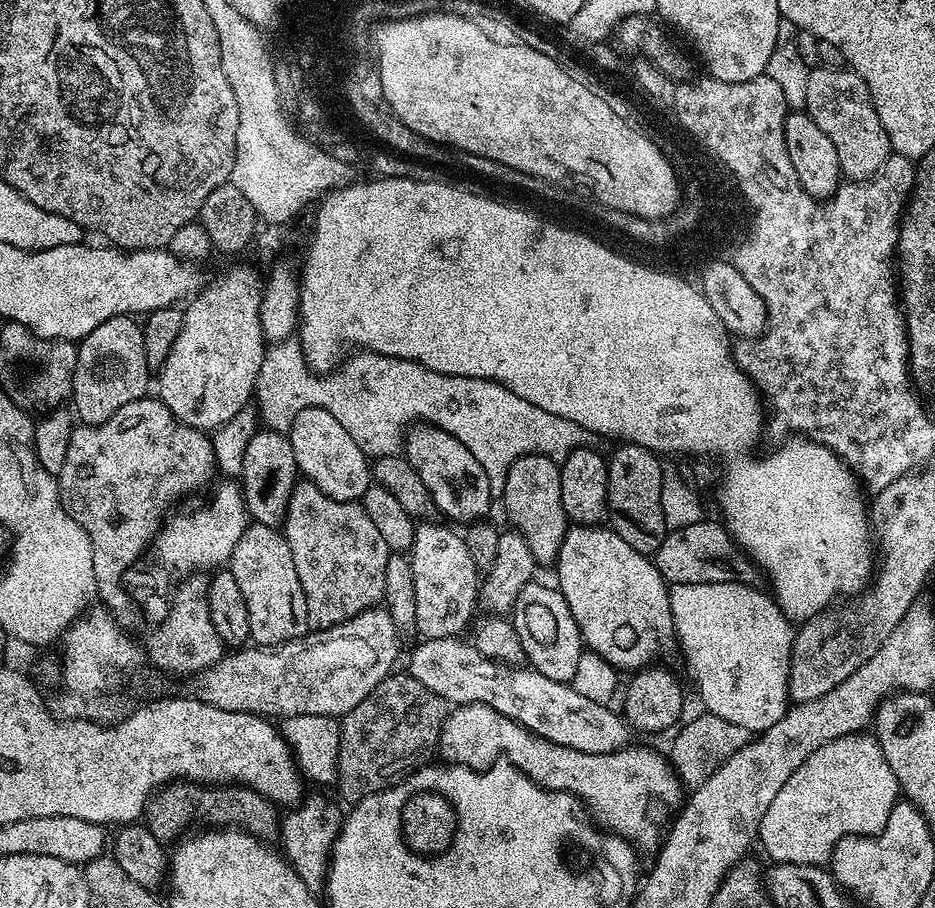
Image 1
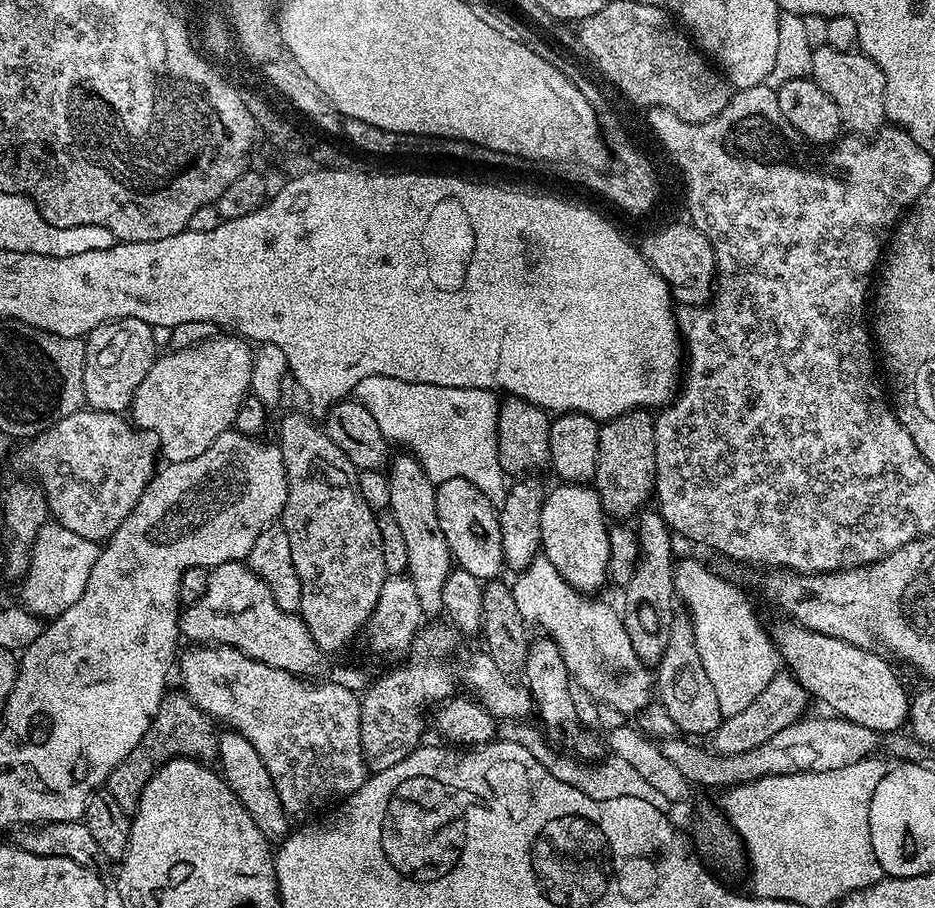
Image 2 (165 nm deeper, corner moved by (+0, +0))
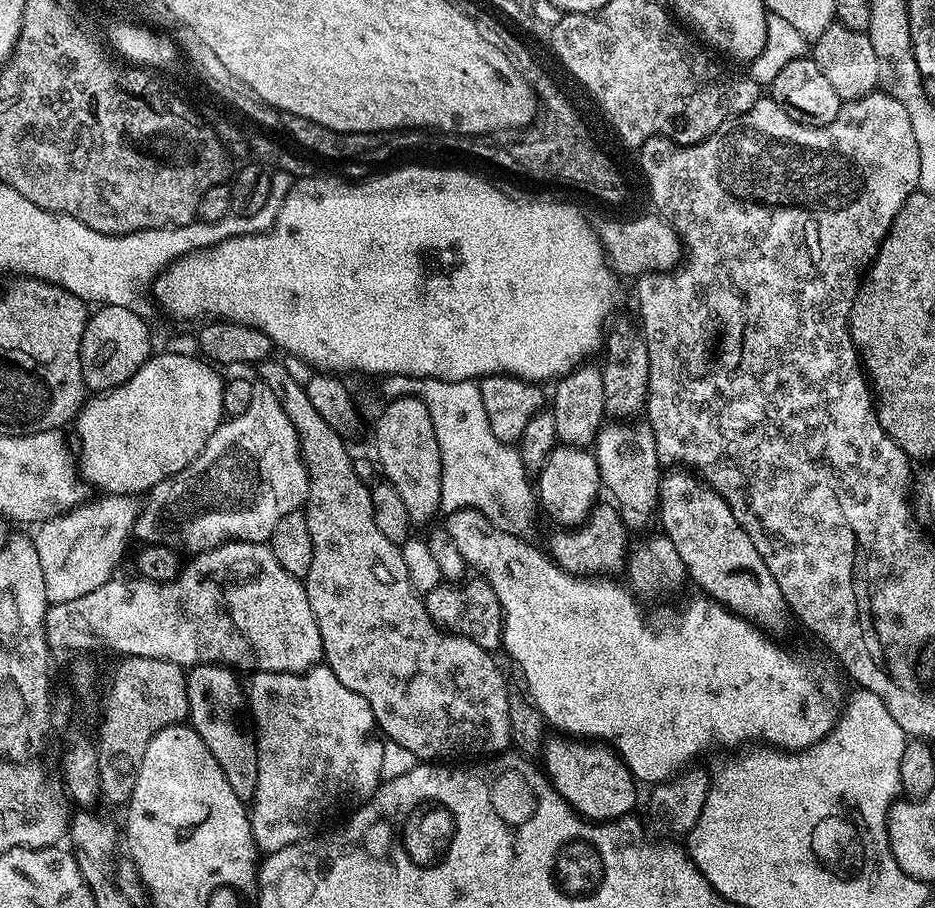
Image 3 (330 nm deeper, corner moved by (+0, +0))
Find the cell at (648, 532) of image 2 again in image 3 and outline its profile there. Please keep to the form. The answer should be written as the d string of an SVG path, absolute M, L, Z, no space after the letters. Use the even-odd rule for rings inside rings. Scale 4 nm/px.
M636 422L605 423L596 433L594 455L603 491L612 495L609 496L611 503L620 511L624 525L629 530L636 530L657 519L662 465L654 442L654 430L647 422L632 423Z

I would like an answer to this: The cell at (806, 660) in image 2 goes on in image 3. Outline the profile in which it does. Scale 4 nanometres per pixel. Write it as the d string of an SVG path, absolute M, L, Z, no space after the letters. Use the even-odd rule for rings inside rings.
M676 466L665 471L660 477L660 489L658 490L660 507L658 509L658 524L661 524L663 535L674 542L678 554L682 557L684 570L689 581L692 580L701 588L705 597L711 598L718 604L724 605L729 612L735 612L746 620L769 633L777 634L784 628L784 612L786 616L786 605L784 595L774 582L774 574L766 566L762 554L758 554L758 546L742 530L738 518L730 510L730 506L721 498L710 485L705 484L695 472L683 467Z

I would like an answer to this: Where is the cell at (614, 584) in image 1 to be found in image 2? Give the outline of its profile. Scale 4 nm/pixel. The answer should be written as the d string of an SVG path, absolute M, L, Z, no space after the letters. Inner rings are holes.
M588 484L555 485L557 488L547 493L544 498L542 514L542 542L540 543L542 555L550 560L568 582L585 594L596 594L600 587L610 580L608 563L610 562L610 538L608 537L609 521L602 502L598 498L595 487Z

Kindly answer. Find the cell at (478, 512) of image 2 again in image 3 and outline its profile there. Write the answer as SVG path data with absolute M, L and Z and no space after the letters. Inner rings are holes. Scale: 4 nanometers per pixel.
M459 508L457 512L449 512L446 519L448 519L446 527L458 546L458 554L462 554L469 569L477 568L480 571L477 573L483 580L490 582L494 594L498 594L500 609L504 611L503 651L506 650L512 655L512 660L516 663L521 678L524 679L523 691L540 712L545 725L557 733L567 734L572 738L587 738L589 741L603 742L611 746L625 766L632 771L632 777L641 785L655 786L672 779L678 770L691 765L693 763L691 760L699 752L706 751L711 744L739 749L744 746L739 744L744 744L747 740L756 740L752 742L763 742L777 750L803 750L823 740L838 722L838 709L842 704L838 677L824 676L820 680L819 674L802 657L787 652L782 645L772 641L775 639L767 631L761 630L751 620L737 616L735 612L729 612L724 605L716 603L715 600L711 598L692 600L681 612L676 612L673 616L670 609L660 608L656 616L644 617L639 602L635 600L637 597L623 583L620 585L619 579L585 578L570 574L552 563L547 555L542 552L540 554L532 545L527 544L529 542L527 539L512 536L501 528L496 528L485 516L472 508Z

